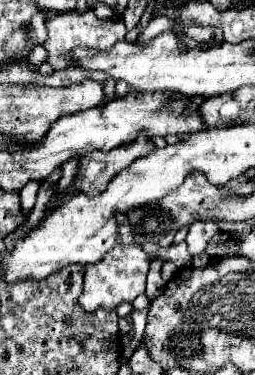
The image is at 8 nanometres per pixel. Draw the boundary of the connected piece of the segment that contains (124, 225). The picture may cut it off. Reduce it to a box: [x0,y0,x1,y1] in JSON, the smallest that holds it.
[79,216,151,312]

